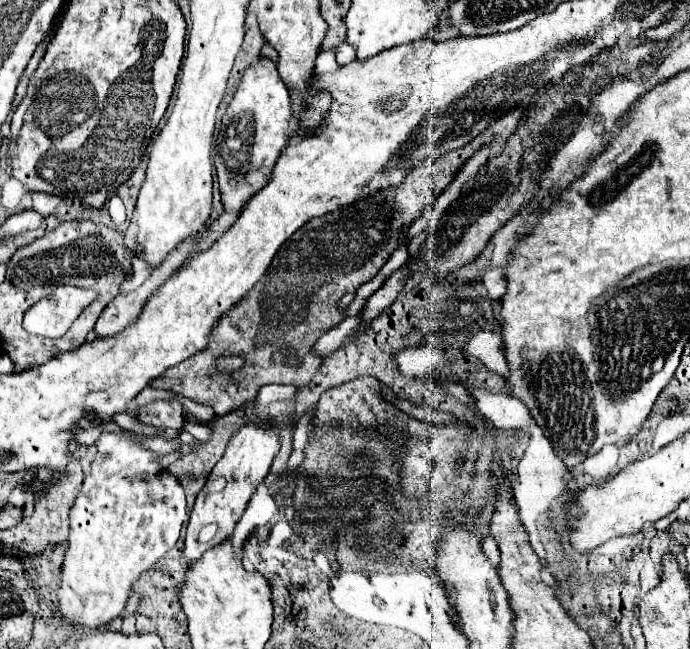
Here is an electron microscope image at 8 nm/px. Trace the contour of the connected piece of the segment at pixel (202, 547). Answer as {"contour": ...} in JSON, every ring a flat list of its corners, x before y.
{"contour":[[246,424,234,432,222,460,214,466,202,492,196,496,196,504,192,508,186,528,184,542,186,564,192,564,208,548,214,548,232,536,232,530,242,518,250,498,256,494,262,480,268,476,270,464,278,450,280,450,278,434,268,424]]}

